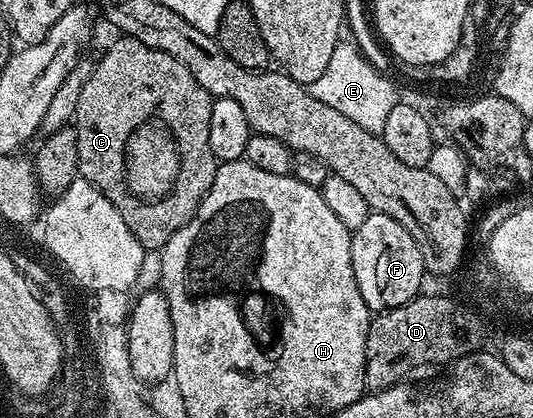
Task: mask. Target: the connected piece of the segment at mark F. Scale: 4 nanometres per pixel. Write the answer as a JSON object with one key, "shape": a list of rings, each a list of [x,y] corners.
{"shape":[[[371,213],[367,217],[367,221],[363,221],[363,225],[359,225],[357,231],[352,232],[353,240],[351,241],[351,265],[355,269],[355,281],[359,285],[359,293],[363,293],[363,301],[369,306],[370,312],[380,313],[383,311],[390,311],[392,307],[398,307],[404,303],[409,303],[416,299],[419,292],[422,290],[421,278],[426,278],[427,272],[425,269],[425,262],[421,256],[421,249],[417,242],[411,237],[411,233],[403,225],[399,225],[399,221],[395,221],[391,217],[380,213]]]}

